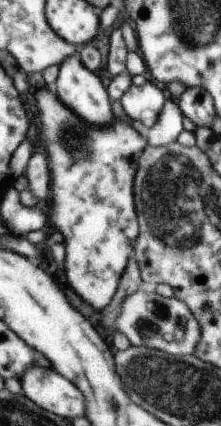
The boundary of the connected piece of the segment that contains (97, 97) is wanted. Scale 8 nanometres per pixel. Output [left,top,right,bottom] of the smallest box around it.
[54,53,112,128]

